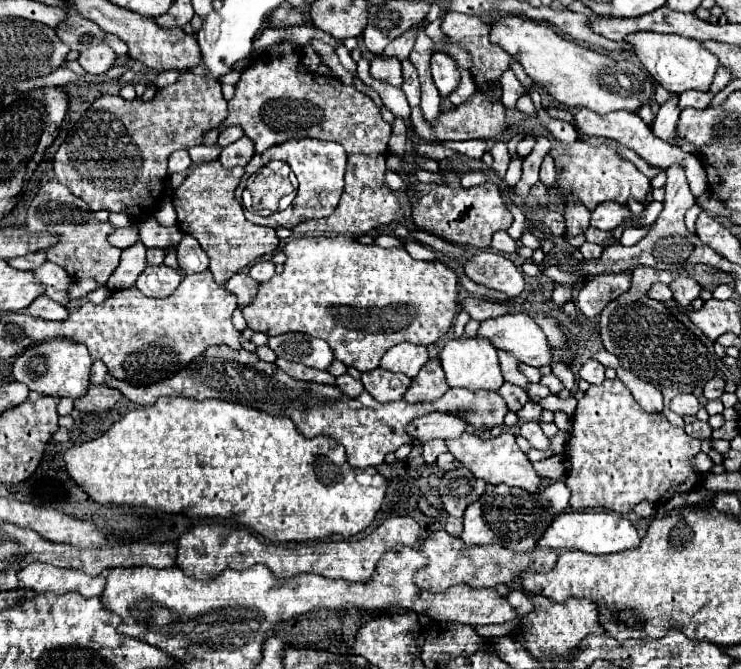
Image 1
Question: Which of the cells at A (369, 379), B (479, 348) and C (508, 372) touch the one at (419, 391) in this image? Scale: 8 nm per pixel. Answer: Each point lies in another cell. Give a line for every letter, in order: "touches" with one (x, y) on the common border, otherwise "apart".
A: touches (407, 388)
B: touches (443, 372)
C: apart

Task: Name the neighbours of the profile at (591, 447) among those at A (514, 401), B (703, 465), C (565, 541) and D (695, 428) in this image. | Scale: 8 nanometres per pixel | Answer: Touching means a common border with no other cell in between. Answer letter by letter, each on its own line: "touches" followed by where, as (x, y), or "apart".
A: apart
B: touches (695, 466)
C: touches (599, 509)
D: touches (689, 434)

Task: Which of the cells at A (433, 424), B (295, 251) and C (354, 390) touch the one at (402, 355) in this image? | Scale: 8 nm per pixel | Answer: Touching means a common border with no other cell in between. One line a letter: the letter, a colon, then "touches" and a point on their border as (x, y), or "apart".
A: apart
B: touches (397, 344)
C: apart

